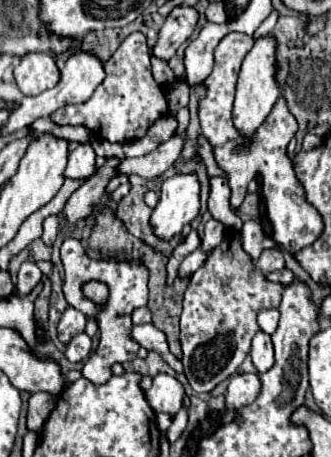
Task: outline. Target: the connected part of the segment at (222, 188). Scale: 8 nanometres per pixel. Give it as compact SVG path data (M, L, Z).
M210 178L208 210L216 220L220 220L226 226L226 230L238 232L242 228L240 216L230 208L230 186L224 178Z

